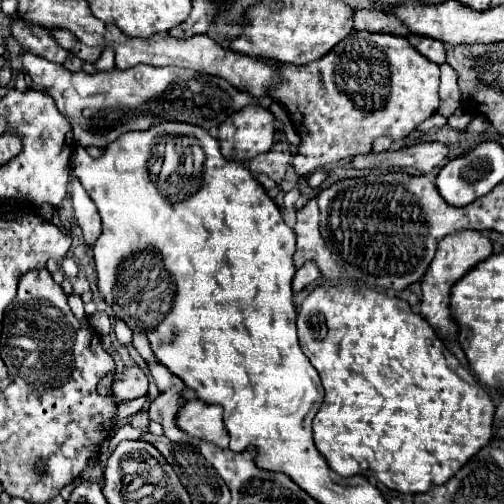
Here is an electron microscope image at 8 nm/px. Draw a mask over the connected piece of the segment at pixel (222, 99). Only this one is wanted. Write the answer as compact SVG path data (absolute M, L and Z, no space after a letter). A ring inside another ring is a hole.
M26 53L24 59L24 77L30 89L44 91L54 97L56 107L72 125L74 139L80 147L100 147L104 149L108 143L116 141L122 133L130 131L146 131L162 121L180 121L198 125L210 133L216 133L218 125L250 103L266 105L270 99L252 99L248 93L238 91L228 81L212 75L204 75L192 69L180 67L152 67L152 65L136 65L132 69L120 71L76 71L70 73L62 65L50 63L42 57ZM102 95L102 101L94 97Z

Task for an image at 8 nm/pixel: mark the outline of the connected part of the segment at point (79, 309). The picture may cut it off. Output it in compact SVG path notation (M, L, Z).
M70 293L70 295L68 295L68 305L70 305L72 313L74 313L80 321L86 321L86 315L84 315L84 303L82 303L82 299L80 299L78 293Z

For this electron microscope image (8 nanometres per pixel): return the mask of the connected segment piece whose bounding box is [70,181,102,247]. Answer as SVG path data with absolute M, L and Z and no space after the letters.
M78 181L72 183L72 197L70 199L74 203L74 213L76 213L78 225L84 231L84 243L86 243L86 247L92 247L102 231L96 205L92 203L92 199L88 197L88 193L84 191L84 187Z

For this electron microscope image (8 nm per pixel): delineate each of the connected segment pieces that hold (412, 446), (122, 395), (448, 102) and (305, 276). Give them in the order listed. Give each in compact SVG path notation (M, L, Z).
M316 285L306 299L302 301L298 309L298 341L304 351L304 355L310 359L312 367L318 371L322 379L322 387L326 391L320 411L316 413L312 421L314 431L314 443L320 455L326 459L328 467L336 471L342 477L362 475L368 479L376 479L384 483L390 491L398 493L422 493L428 491L430 485L442 485L448 481L472 455L476 455L490 439L492 439L492 421L494 421L494 403L490 395L482 389L474 373L460 365L460 361L450 353L450 349L438 339L438 335L432 331L432 327L426 323L422 315L412 313L410 305L400 297L388 297L386 292L378 291L364 286L342 285L330 287L322 291L322 285Z
M126 367L120 373L114 373L114 383L112 383L112 397L116 405L124 401L132 401L138 397L144 397L148 393L148 377L144 367Z
M440 65L440 109L438 113L450 117L460 107L458 75L450 65Z
M308 261L308 263L304 263L304 265L296 271L292 287L294 287L294 291L298 293L298 291L302 291L306 285L314 283L318 277L320 277L320 269L316 267L314 261Z

